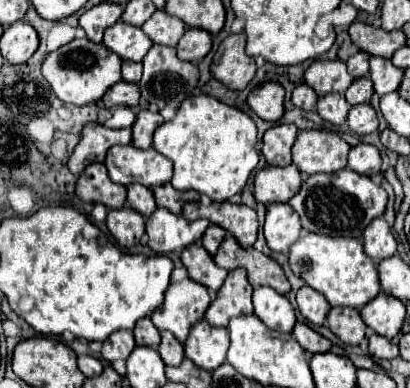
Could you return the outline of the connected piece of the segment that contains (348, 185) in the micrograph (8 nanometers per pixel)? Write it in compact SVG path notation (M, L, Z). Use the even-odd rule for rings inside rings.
M340 169L332 175L310 175L304 183L298 195L294 195L290 201L290 207L300 215L302 227L312 233L322 233L330 237L362 237L362 231L366 225L384 215L386 209L386 191L372 183L368 177L352 171L352 169Z

